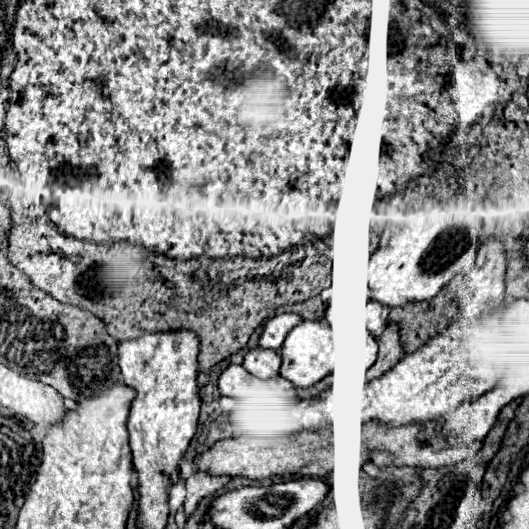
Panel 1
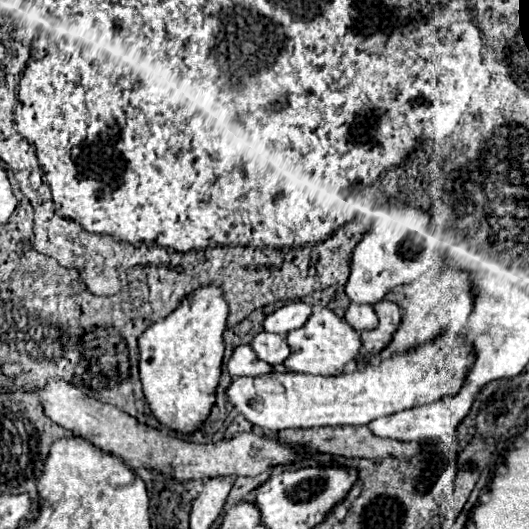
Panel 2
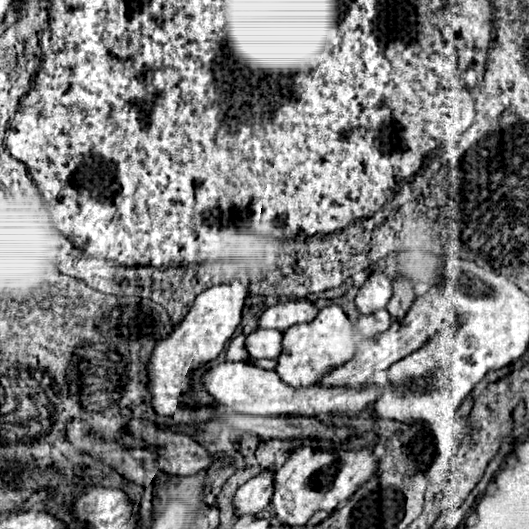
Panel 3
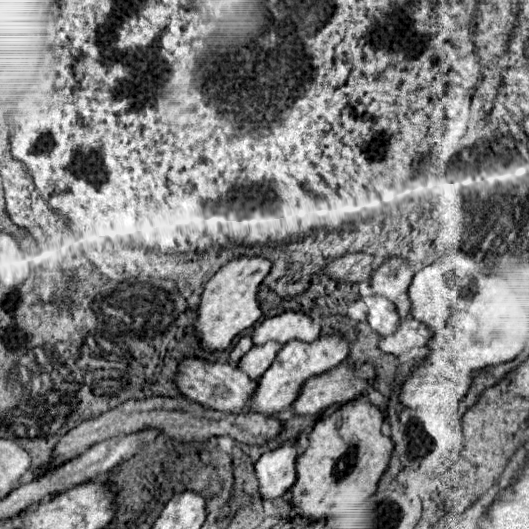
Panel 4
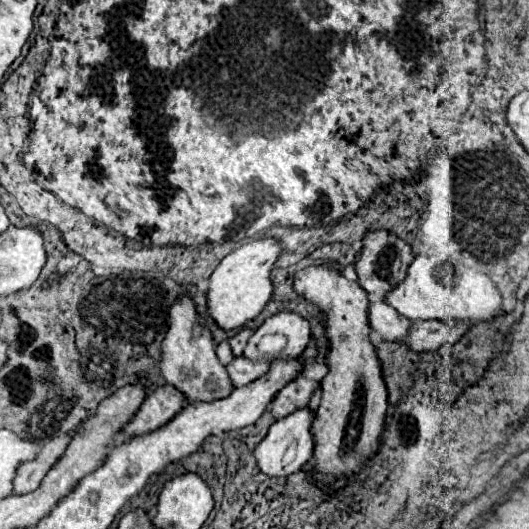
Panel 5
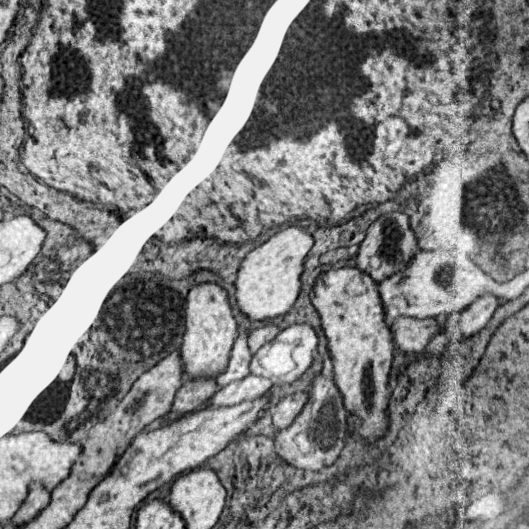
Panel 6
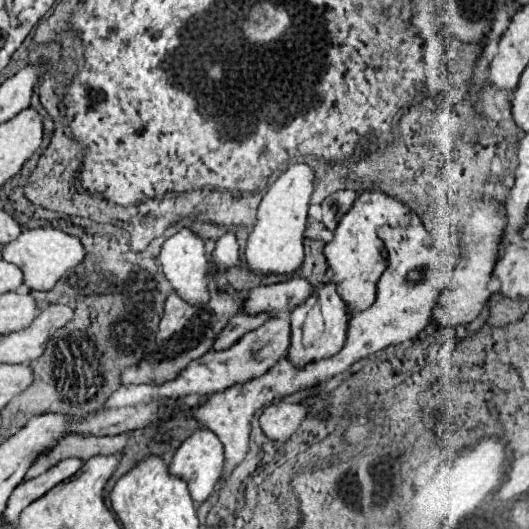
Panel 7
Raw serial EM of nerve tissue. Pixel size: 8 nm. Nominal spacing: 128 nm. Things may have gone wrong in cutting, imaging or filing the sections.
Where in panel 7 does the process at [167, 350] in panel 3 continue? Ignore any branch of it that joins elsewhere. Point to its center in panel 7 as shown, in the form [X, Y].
[275, 247]

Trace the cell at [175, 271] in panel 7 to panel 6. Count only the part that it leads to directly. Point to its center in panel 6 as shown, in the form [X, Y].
[211, 331]

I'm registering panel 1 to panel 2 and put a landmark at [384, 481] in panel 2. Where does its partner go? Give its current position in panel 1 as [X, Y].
[402, 490]

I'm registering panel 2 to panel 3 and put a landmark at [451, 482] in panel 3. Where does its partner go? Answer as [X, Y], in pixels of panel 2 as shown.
[450, 484]

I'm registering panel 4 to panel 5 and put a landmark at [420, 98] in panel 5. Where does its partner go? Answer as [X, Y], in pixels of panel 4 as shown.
[413, 99]

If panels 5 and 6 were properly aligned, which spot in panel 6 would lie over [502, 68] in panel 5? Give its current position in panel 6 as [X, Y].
[519, 79]

